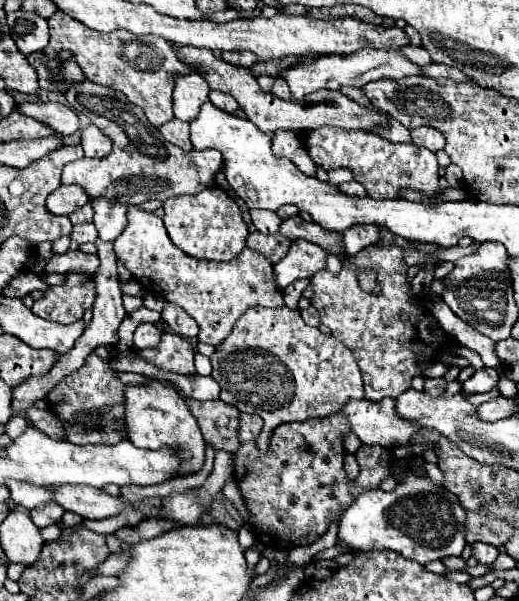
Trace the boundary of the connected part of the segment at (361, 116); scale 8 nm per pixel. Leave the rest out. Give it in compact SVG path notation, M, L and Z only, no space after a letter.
M173 45L173 47L177 49L179 59L183 59L183 63L193 67L209 83L209 89L233 95L237 99L237 103L241 105L241 109L245 111L247 119L251 123L255 123L261 131L277 131L277 129L303 131L303 129L317 129L323 125L341 127L341 129L365 129L365 131L369 131L373 127L389 127L389 119L383 113L367 109L359 103L347 99L347 95L343 95L339 91L321 89L321 91L307 95L301 101L281 101L271 93L263 93L257 85L257 79L251 75L249 69L231 67L221 57L215 57L209 49L197 49L197 47L189 47L189 45L187 47Z

